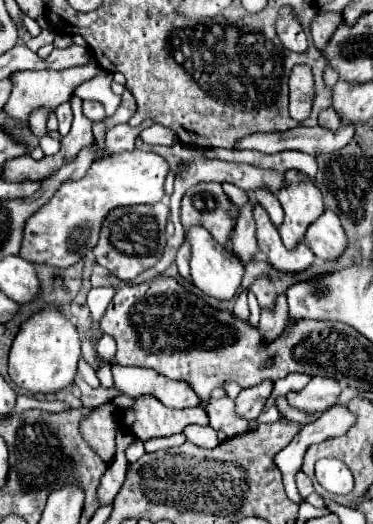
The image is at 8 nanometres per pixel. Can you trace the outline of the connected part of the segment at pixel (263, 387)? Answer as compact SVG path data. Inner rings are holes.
M263 380L261 384L257 386L251 386L251 388L243 388L235 400L237 404L237 412L241 416L245 416L247 420L255 420L259 414L261 414L261 408L267 400L267 396L271 394L273 390L273 382L271 380Z

